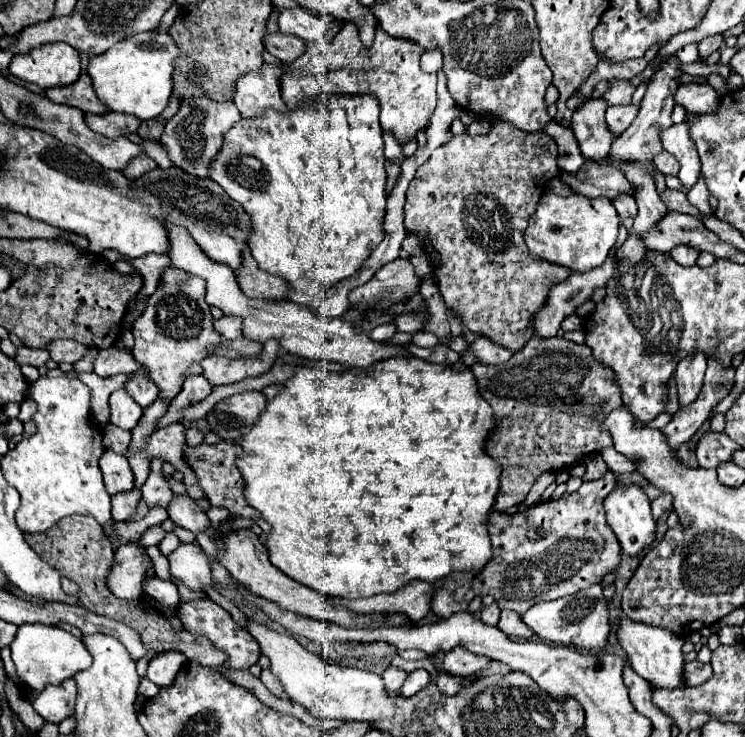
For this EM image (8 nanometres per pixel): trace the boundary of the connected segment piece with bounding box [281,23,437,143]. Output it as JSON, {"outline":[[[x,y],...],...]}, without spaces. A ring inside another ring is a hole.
{"outline":[[[341,23],[339,33],[325,49],[311,49],[311,43],[307,43],[305,53],[287,65],[281,77],[281,97],[289,109],[295,109],[299,103],[313,101],[321,95],[373,93],[381,105],[381,127],[393,131],[395,137],[405,143],[429,123],[437,101],[437,75],[421,69],[419,59],[423,53],[425,49],[417,47],[417,43],[409,43],[409,39],[391,39],[391,35],[381,31],[381,25],[377,25],[373,47],[365,47],[357,29],[351,23]]]}

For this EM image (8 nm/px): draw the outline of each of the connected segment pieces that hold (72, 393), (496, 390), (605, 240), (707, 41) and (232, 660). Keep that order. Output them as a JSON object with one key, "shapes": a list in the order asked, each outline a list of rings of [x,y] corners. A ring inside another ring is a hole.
{"shapes":[[[[65,375],[59,377],[39,377],[33,383],[33,401],[37,403],[37,413],[33,415],[37,431],[25,437],[9,451],[3,461],[5,481],[15,487],[21,495],[21,505],[17,509],[17,525],[25,533],[45,533],[53,529],[61,519],[69,515],[93,515],[99,525],[111,521],[111,495],[105,491],[103,477],[99,471],[99,457],[105,451],[103,433],[91,419],[91,391],[79,379]]],[[[533,337],[519,353],[515,353],[503,365],[483,365],[475,363],[471,367],[479,393],[495,411],[495,427],[487,437],[485,451],[501,465],[501,487],[495,497],[495,511],[505,511],[517,507],[527,497],[531,483],[543,471],[559,471],[573,465],[577,459],[585,459],[589,453],[609,447],[611,435],[599,429],[601,419],[611,411],[609,401],[605,401],[605,367],[591,357],[587,345],[571,343],[563,337]],[[515,465],[523,465],[521,471]]],[[[577,193],[567,197],[543,195],[537,211],[529,217],[525,243],[533,257],[537,255],[539,259],[565,265],[573,271],[589,271],[607,259],[609,249],[615,245],[617,231],[619,215],[609,199],[585,199]]],[[[721,33],[721,35],[713,35],[713,37],[705,37],[705,39],[699,43],[699,55],[701,55],[701,57],[707,57],[707,55],[711,55],[713,51],[717,51],[721,45],[723,45],[723,33]]],[[[199,599],[199,601],[191,601],[191,603],[181,603],[179,613],[181,613],[181,623],[183,623],[185,629],[209,637],[219,649],[223,649],[229,655],[225,667],[251,667],[253,663],[257,663],[257,659],[261,655],[259,643],[253,639],[253,635],[247,629],[237,625],[233,621],[233,617],[223,607],[219,607],[211,599]]]]}

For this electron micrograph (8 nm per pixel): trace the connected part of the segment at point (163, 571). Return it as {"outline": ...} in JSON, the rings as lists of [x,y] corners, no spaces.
{"outline":[[[157,545],[147,547],[147,553],[149,553],[149,557],[151,557],[153,563],[155,563],[155,575],[161,577],[161,579],[171,579],[171,575],[169,575],[169,561],[159,553]]]}

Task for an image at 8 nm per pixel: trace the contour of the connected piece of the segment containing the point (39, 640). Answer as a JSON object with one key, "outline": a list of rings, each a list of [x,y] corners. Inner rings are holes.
{"outline":[[[21,625],[17,631],[15,641],[11,647],[11,659],[15,663],[17,675],[33,691],[41,691],[45,685],[59,685],[65,679],[71,679],[77,671],[83,671],[91,667],[93,657],[89,655],[87,647],[79,637],[73,637],[71,633],[51,627],[51,625]]]}

